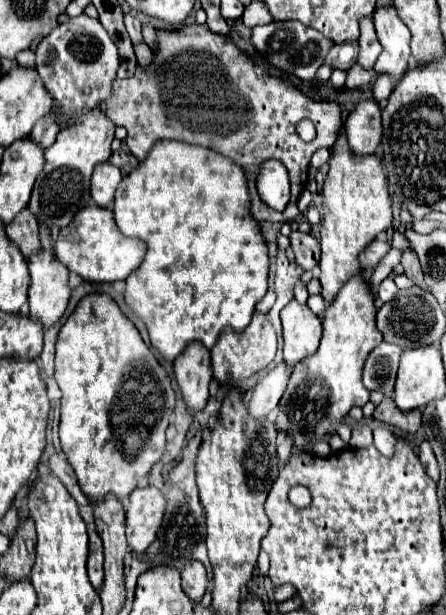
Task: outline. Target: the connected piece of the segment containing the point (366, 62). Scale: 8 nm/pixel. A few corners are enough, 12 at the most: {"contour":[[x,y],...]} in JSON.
{"contour":[[372,18],[360,22],[360,54],[356,62],[372,70],[380,54]]}

